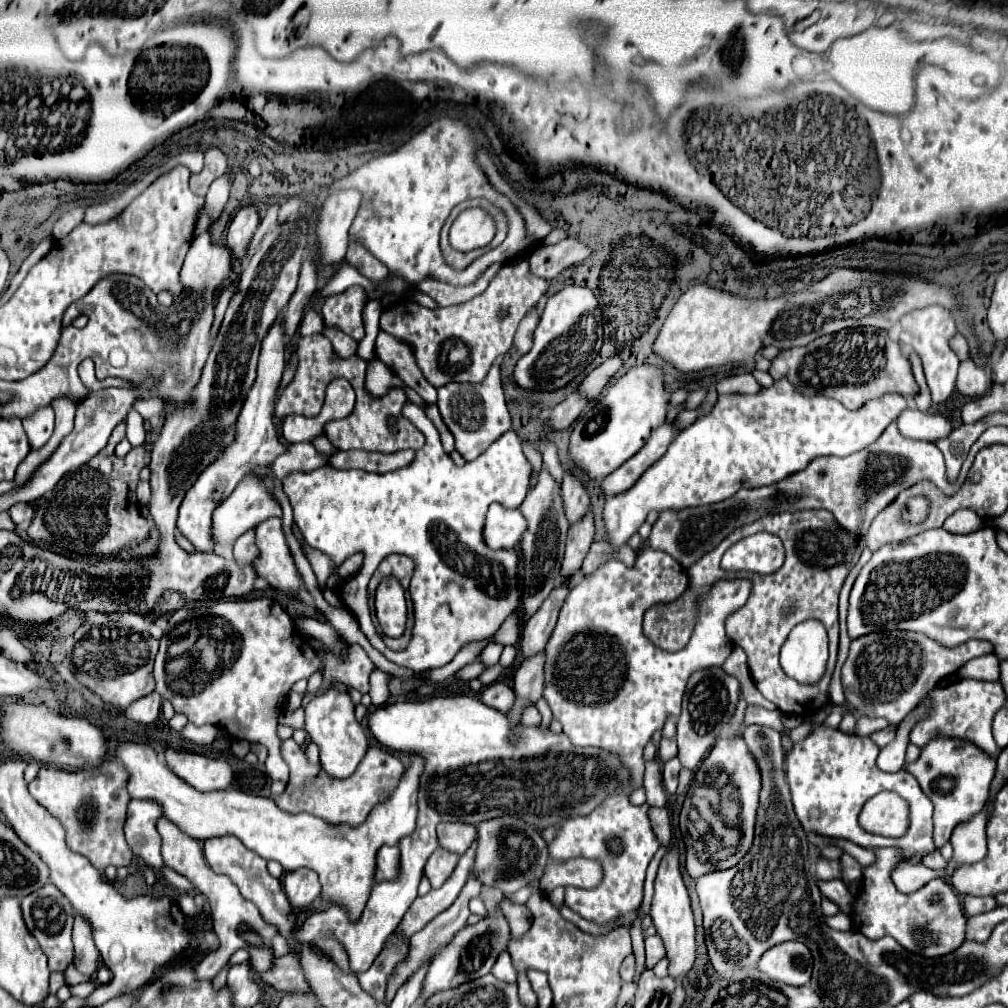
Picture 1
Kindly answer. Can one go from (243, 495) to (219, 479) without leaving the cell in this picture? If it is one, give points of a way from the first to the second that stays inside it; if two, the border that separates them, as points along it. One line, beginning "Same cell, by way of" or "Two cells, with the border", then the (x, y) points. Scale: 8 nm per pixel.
Two cells, with the border (215, 550), (215, 544), (211, 535), (213, 511), (230, 496), (246, 474), (256, 471)

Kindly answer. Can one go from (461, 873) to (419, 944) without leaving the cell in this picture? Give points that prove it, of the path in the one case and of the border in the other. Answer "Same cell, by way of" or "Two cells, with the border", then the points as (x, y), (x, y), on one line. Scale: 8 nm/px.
Two cells, with the border (409, 939), (416, 932), (422, 930), (430, 920), (433, 920), (438, 914), (452, 906), (469, 877)

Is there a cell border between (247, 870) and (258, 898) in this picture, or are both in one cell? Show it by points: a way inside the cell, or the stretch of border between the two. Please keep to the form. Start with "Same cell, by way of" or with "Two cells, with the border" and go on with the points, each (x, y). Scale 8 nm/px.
Same cell, by way of (255, 884)

